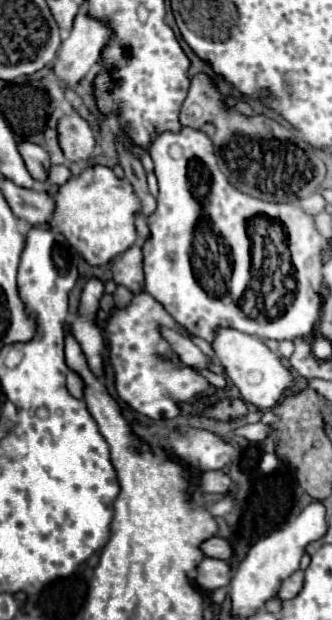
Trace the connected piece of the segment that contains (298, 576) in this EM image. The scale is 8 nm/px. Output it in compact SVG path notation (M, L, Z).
M297 570L297 572L293 572L285 582L281 582L281 590L277 592L277 598L279 598L279 600L295 598L301 588L303 588L303 572Z

